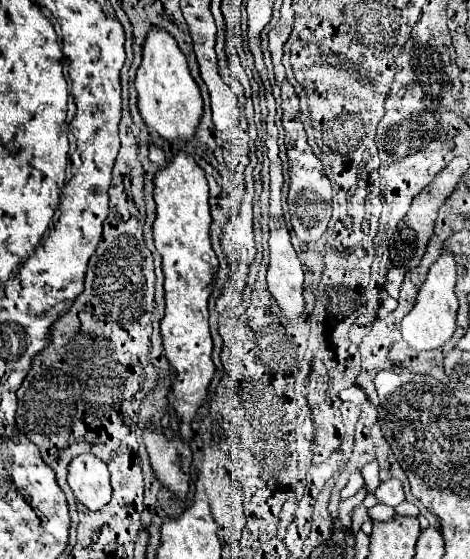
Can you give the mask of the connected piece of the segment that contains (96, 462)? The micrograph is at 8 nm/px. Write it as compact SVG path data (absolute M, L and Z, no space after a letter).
M82 453L70 461L68 485L76 499L90 511L102 509L112 499L108 467L92 453Z

